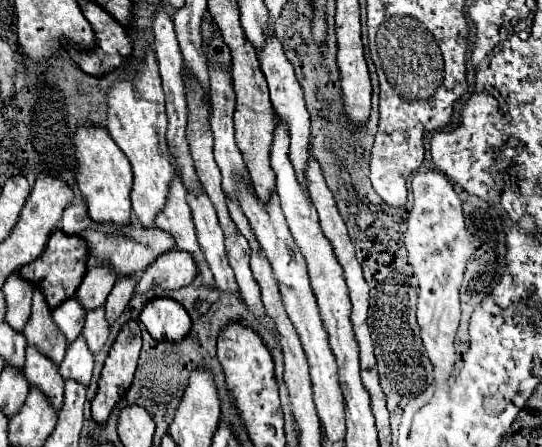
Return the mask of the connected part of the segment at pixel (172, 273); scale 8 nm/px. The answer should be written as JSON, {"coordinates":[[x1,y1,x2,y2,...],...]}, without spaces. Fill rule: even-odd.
{"coordinates":[[173,250,173,252,159,256,159,260,155,260,155,264,151,264,143,272,135,288,135,294,149,292,151,288,177,290,177,288,191,284,195,276,197,276,197,268,195,268,191,254]]}

